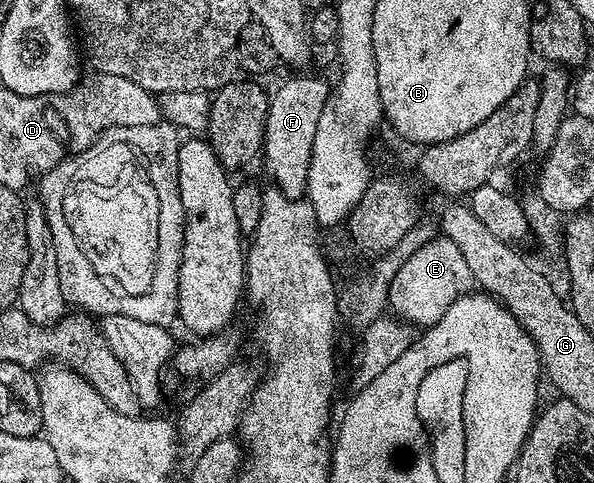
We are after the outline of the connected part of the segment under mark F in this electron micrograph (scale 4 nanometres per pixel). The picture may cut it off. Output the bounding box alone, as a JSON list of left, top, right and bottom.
[263,77,331,198]

